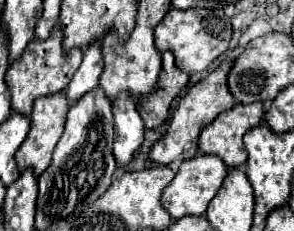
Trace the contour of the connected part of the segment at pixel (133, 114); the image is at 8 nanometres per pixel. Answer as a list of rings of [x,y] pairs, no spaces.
[[[118,95],[116,103],[112,105],[114,113],[114,159],[116,165],[122,169],[132,163],[134,155],[138,153],[144,141],[144,123],[140,113],[136,111],[136,103],[128,95]]]

